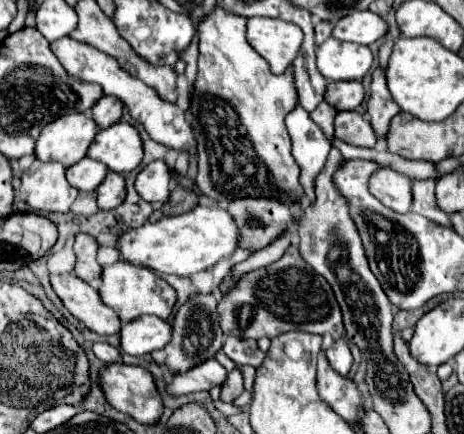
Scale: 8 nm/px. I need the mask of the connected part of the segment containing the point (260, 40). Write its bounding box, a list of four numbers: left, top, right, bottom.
[247,16,303,74]

